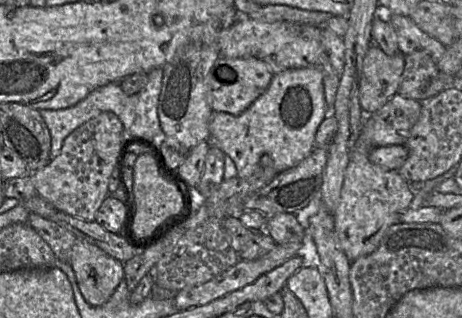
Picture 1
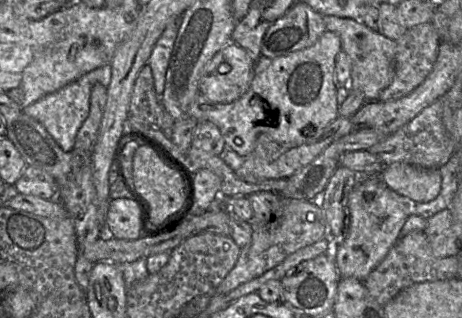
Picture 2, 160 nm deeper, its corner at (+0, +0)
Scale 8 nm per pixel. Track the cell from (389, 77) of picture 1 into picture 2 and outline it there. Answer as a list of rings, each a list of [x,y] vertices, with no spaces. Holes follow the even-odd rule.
[[[323,16],[326,30],[336,33],[341,40],[341,49],[350,60],[349,91],[362,92],[365,101],[377,101],[382,90],[387,88],[394,77],[396,41],[350,18]]]

